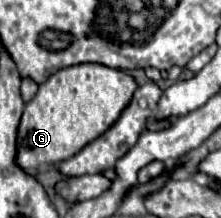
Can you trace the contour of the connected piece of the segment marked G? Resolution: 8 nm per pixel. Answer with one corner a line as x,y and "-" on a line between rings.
77,64
57,70
39,86
37,96
25,104
17,138
17,164
25,172
35,172
41,164
57,164
71,158
119,120
135,90
133,76
103,64

